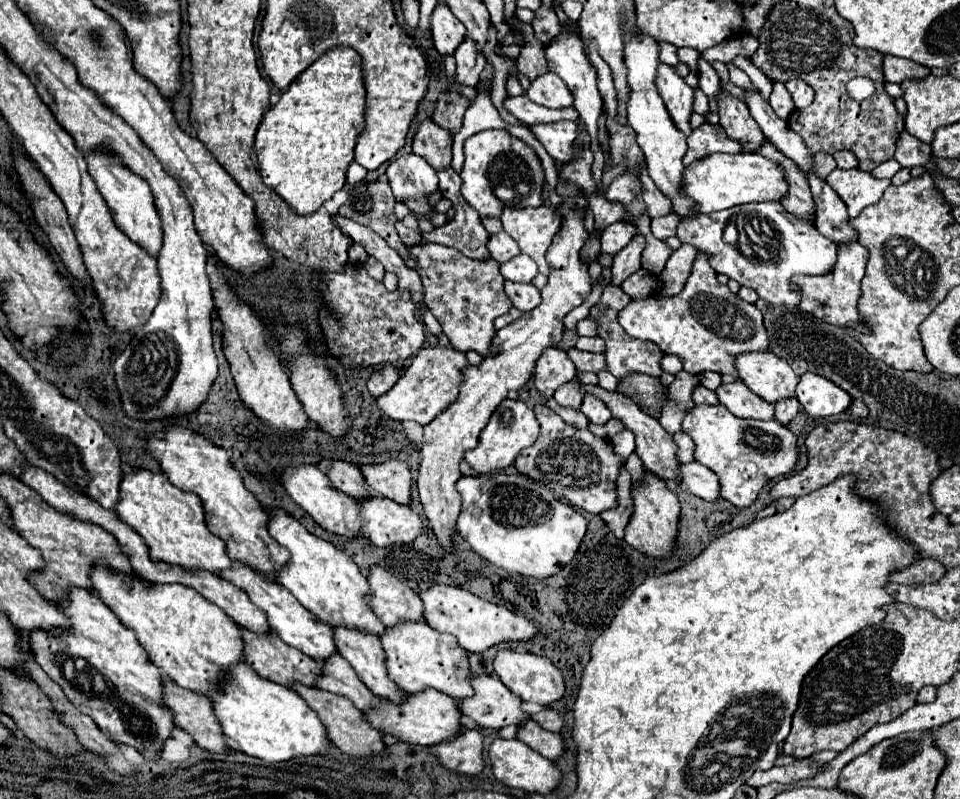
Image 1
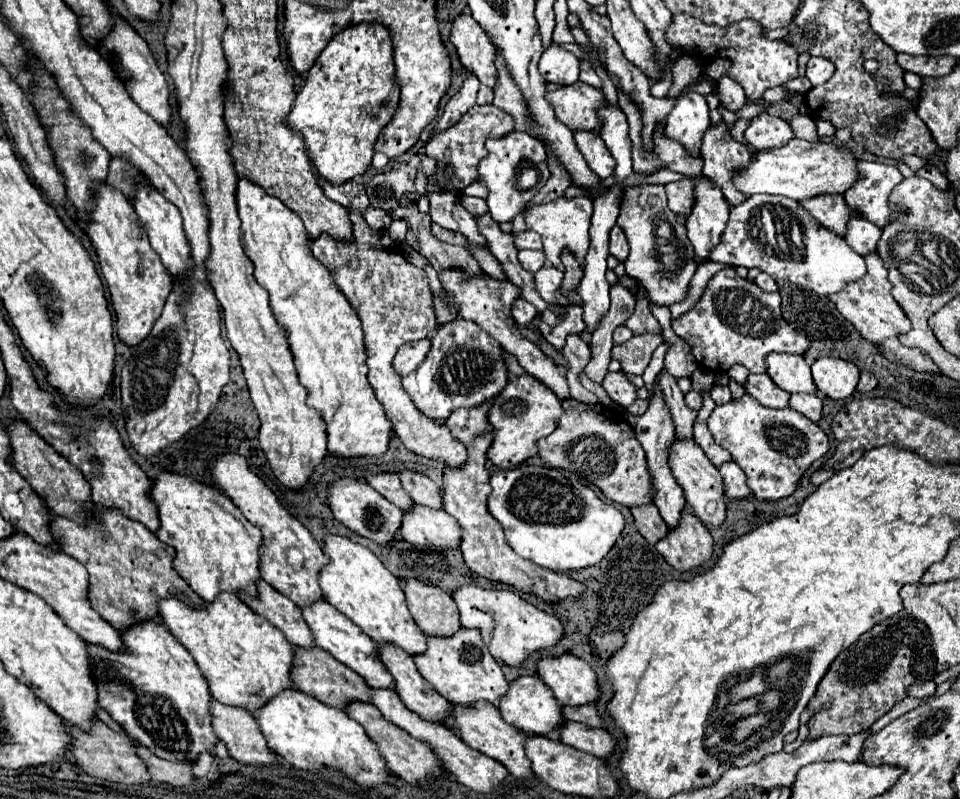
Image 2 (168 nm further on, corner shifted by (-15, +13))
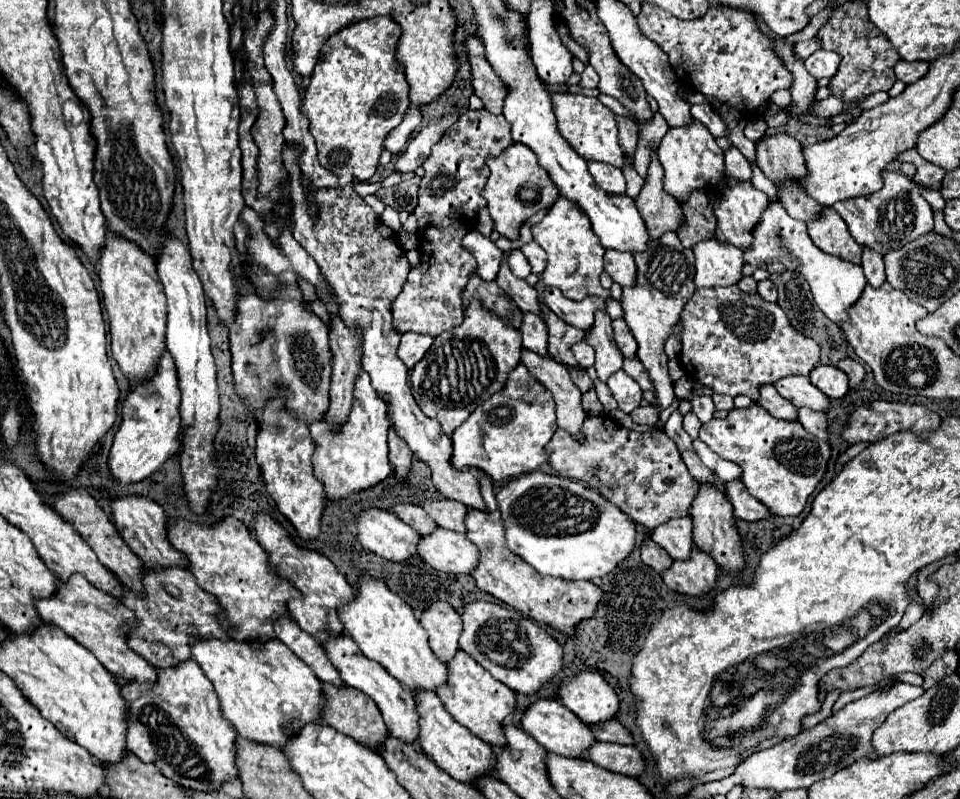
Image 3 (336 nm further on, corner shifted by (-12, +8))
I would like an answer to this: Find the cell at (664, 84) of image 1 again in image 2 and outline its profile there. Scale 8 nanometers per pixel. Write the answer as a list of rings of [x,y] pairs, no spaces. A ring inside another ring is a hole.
[[[684,92],[666,118],[664,136],[682,144],[690,156],[700,156],[702,136],[710,128],[708,104],[702,94]]]

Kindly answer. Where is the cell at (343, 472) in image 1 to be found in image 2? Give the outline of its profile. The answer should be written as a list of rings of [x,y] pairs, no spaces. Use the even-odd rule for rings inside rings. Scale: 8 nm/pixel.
[[[386,472],[386,474],[382,474],[382,476],[370,476],[370,478],[366,478],[366,480],[368,480],[368,484],[370,484],[374,490],[378,490],[386,500],[390,500],[392,504],[396,504],[402,512],[408,512],[408,510],[414,506],[412,498],[404,492],[398,474]]]

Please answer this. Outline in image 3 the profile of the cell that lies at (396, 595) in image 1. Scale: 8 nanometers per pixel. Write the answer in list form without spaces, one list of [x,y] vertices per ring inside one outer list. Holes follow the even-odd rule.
[[[437,601],[421,611],[421,627],[429,633],[429,647],[439,661],[449,663],[455,651],[459,649],[461,635],[461,617],[447,603]]]

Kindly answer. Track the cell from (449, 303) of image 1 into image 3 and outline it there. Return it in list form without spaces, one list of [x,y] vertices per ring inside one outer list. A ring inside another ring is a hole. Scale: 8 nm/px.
[[[527,349],[521,351],[521,363],[547,391],[551,391],[557,405],[557,425],[569,433],[577,433],[585,419],[585,411],[581,407],[581,391],[573,385],[567,369],[561,363],[533,355]]]

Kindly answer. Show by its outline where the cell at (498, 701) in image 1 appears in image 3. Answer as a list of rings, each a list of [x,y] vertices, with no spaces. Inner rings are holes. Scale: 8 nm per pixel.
[[[539,699],[533,705],[527,707],[527,711],[521,715],[521,727],[547,751],[563,755],[563,757],[581,757],[585,749],[595,741],[593,733],[585,723],[573,715],[563,703],[557,699]]]

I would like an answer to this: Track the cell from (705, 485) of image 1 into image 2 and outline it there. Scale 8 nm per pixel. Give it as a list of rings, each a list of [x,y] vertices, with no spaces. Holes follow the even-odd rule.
[[[728,462],[728,464],[720,466],[720,474],[724,478],[726,498],[730,498],[730,500],[742,500],[742,498],[750,496],[750,488],[746,484],[746,474],[742,474],[740,466],[736,466],[734,462]]]

